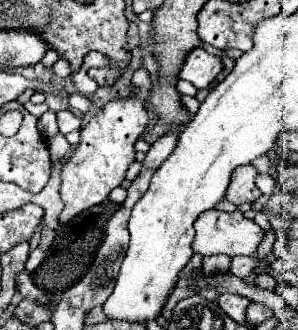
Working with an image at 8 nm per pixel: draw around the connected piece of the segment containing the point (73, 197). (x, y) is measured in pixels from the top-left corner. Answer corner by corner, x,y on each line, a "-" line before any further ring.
139,67
131,79
131,85
135,87
135,95
107,101
101,107
101,111
97,111
97,115
93,115
89,123
81,129
79,143
73,147
69,159
61,169
61,199
65,203
65,209
59,217
61,223
67,223
81,211
93,205
99,205
101,201
107,199
111,189
123,183
125,171
135,159
133,145
141,137
149,121
149,115
143,103
151,89
151,79
147,69

